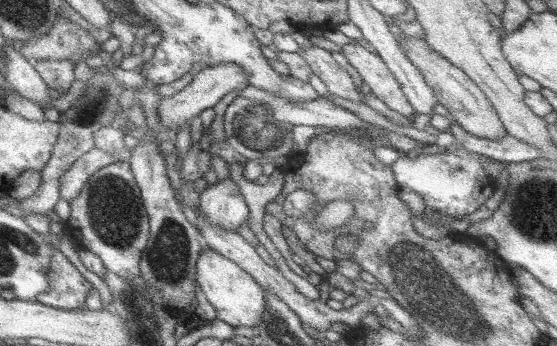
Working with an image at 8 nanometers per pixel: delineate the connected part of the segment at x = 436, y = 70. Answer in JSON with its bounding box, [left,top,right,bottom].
[399,35,506,141]

